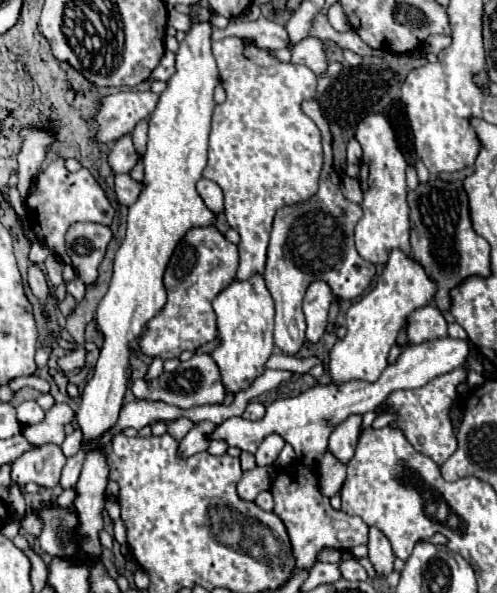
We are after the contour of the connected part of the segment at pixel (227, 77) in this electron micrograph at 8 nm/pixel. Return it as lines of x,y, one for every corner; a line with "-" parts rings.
236,36
216,40
212,44
212,52
218,62
220,84
226,90
226,100
222,104
216,104
214,108
208,166
204,168
204,178
214,180
224,192
226,220
240,234
238,280
246,280
254,272
262,272
264,268
270,226
276,210
286,204
308,200
318,190
318,178
322,170
322,134
300,108
300,104
308,96
314,96
316,80
310,68
282,62
272,56
272,50
260,48
254,42

